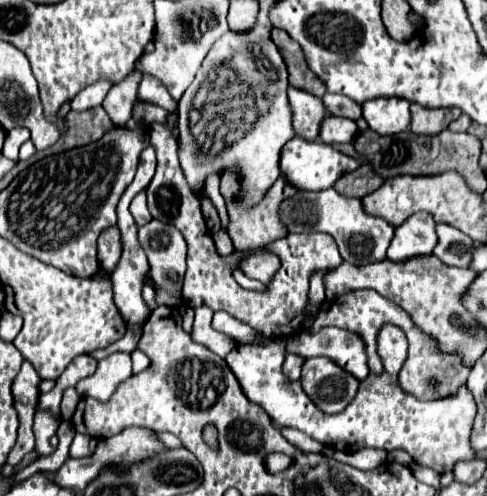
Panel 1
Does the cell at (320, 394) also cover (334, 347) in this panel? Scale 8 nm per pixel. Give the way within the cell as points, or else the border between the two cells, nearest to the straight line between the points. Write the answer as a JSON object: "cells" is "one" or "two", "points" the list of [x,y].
{"cells":"two","points":[[306,359],[314,357],[330,358],[360,381]]}

